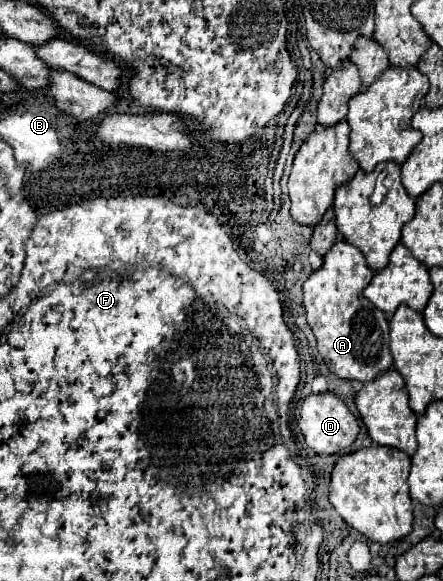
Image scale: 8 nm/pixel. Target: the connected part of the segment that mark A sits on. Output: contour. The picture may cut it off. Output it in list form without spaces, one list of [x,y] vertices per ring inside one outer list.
[[[343,240],[335,242],[331,254],[323,260],[323,266],[313,272],[303,286],[303,306],[307,322],[317,338],[317,350],[329,372],[335,376],[373,382],[379,374],[393,368],[393,356],[389,350],[389,318],[363,296],[363,290],[373,278],[373,270],[365,264],[363,254]]]

